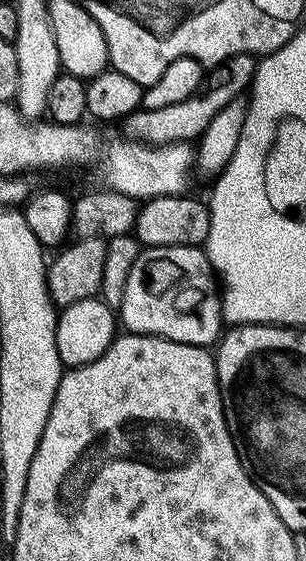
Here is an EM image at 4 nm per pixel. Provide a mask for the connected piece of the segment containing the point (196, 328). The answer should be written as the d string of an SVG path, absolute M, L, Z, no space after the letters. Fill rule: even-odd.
M197 245L143 248L132 263L120 306L120 321L132 333L210 347L224 329L220 285L205 252Z

